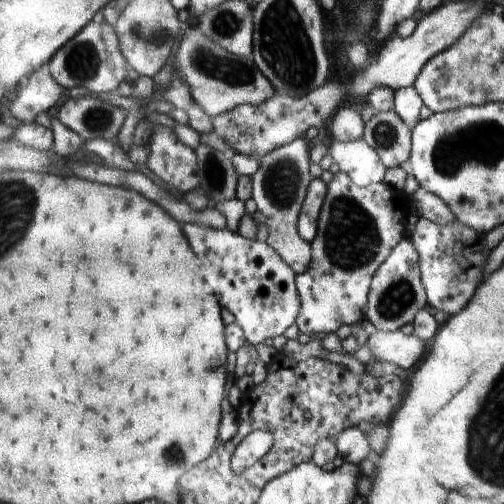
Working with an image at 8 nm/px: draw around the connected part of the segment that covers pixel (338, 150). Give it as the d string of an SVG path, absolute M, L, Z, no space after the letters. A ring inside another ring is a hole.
M327 142L329 156L339 164L341 172L347 172L359 188L371 188L383 184L387 178L387 164L381 160L379 152L367 142Z

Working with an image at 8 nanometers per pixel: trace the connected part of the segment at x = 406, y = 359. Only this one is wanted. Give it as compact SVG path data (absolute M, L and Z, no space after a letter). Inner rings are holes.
M403 330L397 332L373 332L369 338L369 348L371 354L379 360L379 362L391 362L397 368L409 370L415 368L427 354L429 342L423 340L421 336L415 334L407 334Z

